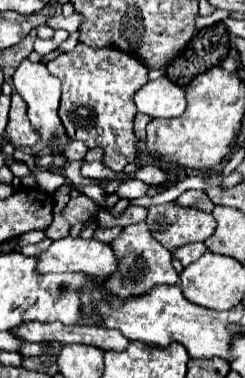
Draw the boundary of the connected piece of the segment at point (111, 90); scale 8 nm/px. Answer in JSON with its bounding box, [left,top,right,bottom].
[46,42,148,172]

